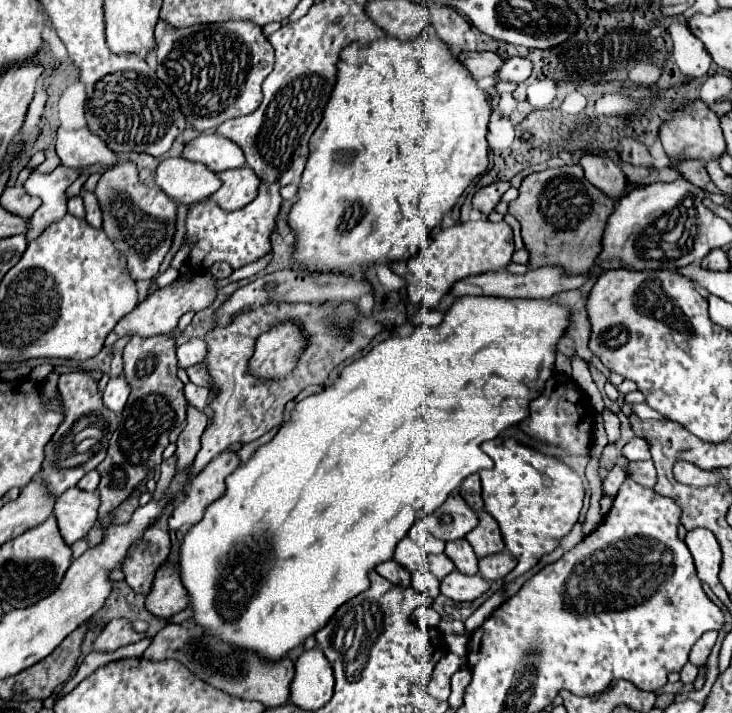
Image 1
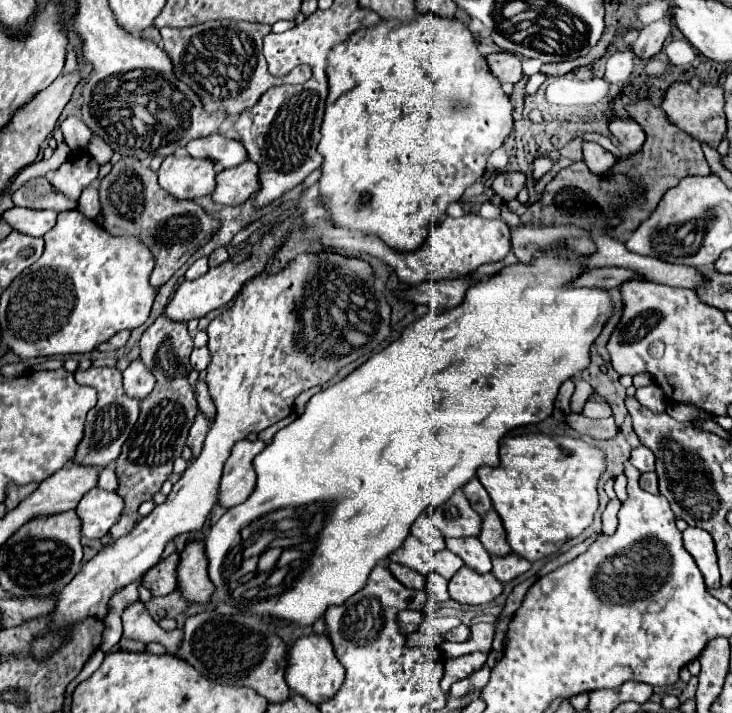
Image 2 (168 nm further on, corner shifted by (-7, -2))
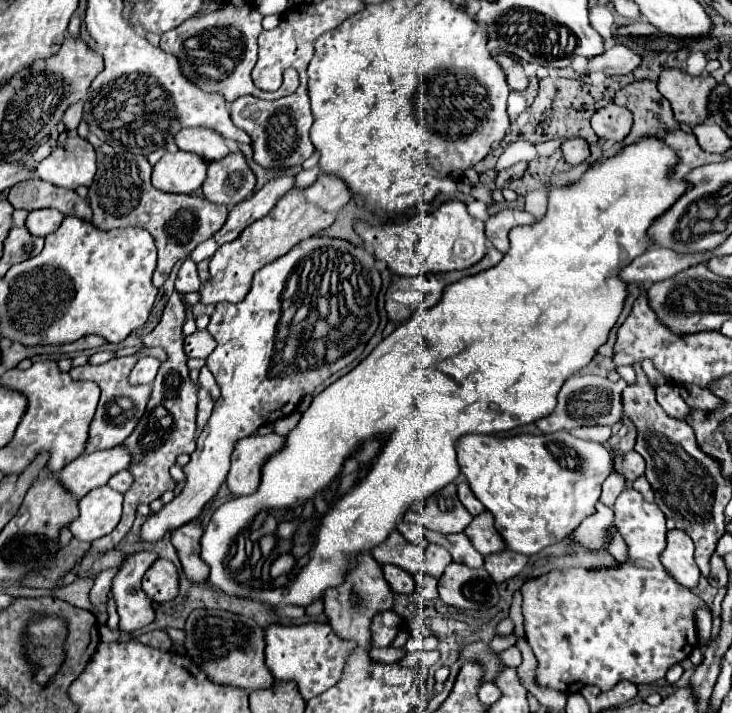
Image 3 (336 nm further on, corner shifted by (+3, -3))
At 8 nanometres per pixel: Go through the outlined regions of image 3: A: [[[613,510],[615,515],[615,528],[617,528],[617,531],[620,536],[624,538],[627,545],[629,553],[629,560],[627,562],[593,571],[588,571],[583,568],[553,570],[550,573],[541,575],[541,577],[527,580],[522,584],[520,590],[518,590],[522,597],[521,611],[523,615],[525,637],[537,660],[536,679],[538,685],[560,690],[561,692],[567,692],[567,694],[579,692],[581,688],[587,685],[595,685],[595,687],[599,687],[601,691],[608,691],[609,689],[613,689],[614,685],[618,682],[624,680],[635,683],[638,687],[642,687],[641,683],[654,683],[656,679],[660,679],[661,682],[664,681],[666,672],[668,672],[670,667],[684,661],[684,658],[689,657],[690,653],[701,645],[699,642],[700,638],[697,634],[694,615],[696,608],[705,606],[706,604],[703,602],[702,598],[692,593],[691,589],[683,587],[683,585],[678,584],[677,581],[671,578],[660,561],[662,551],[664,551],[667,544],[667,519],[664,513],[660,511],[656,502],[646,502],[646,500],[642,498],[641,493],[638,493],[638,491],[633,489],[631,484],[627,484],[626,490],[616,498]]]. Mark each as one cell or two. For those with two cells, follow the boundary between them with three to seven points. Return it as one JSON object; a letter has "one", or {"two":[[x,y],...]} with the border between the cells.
{"A":"one"}

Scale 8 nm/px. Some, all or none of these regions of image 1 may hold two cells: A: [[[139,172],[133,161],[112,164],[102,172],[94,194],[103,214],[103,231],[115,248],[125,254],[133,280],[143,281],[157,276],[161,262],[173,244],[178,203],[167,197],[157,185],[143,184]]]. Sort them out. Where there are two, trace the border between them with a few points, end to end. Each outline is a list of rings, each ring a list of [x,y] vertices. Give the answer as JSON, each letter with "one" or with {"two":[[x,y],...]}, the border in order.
{"A":"one"}

